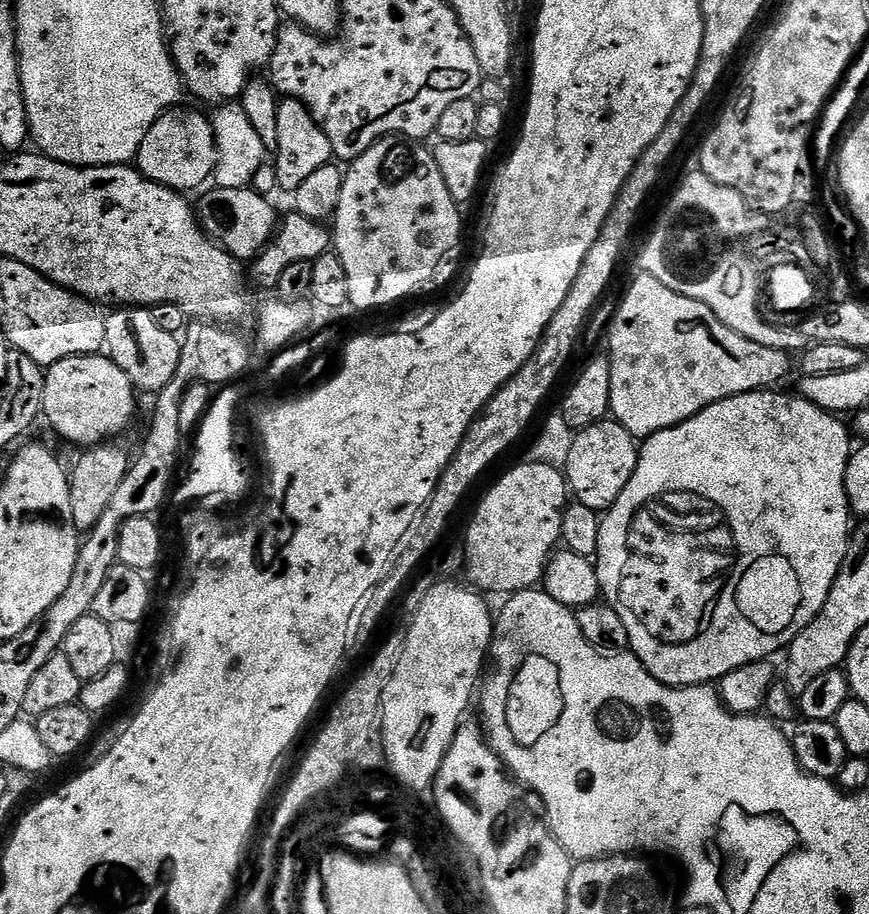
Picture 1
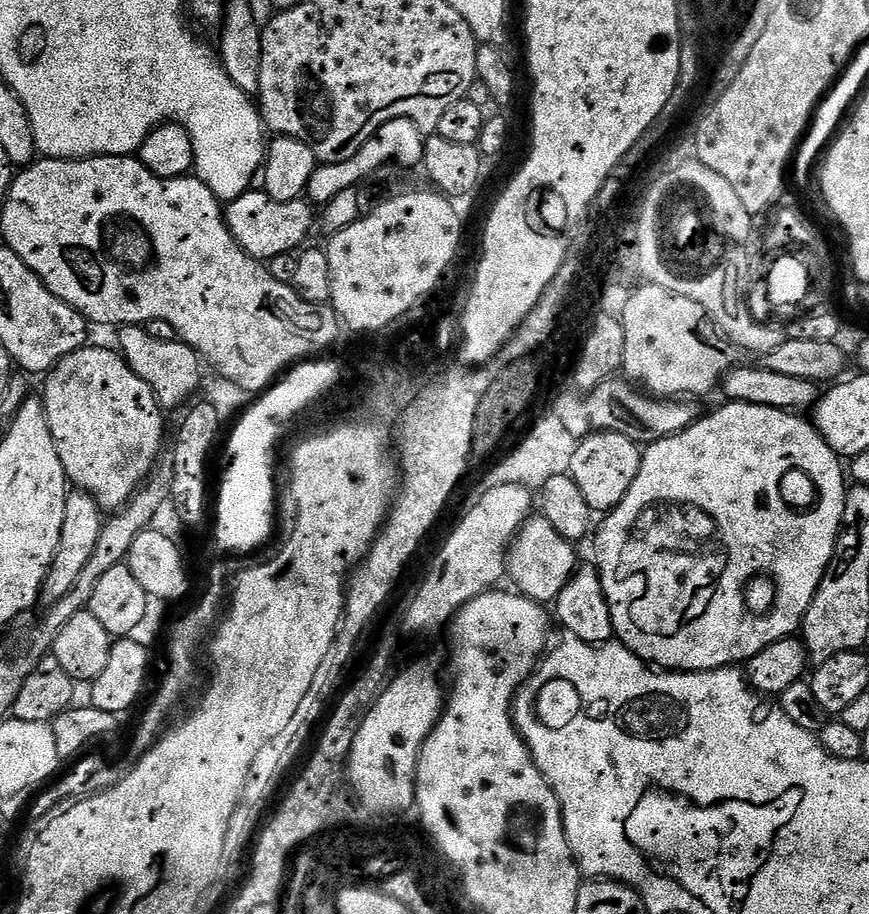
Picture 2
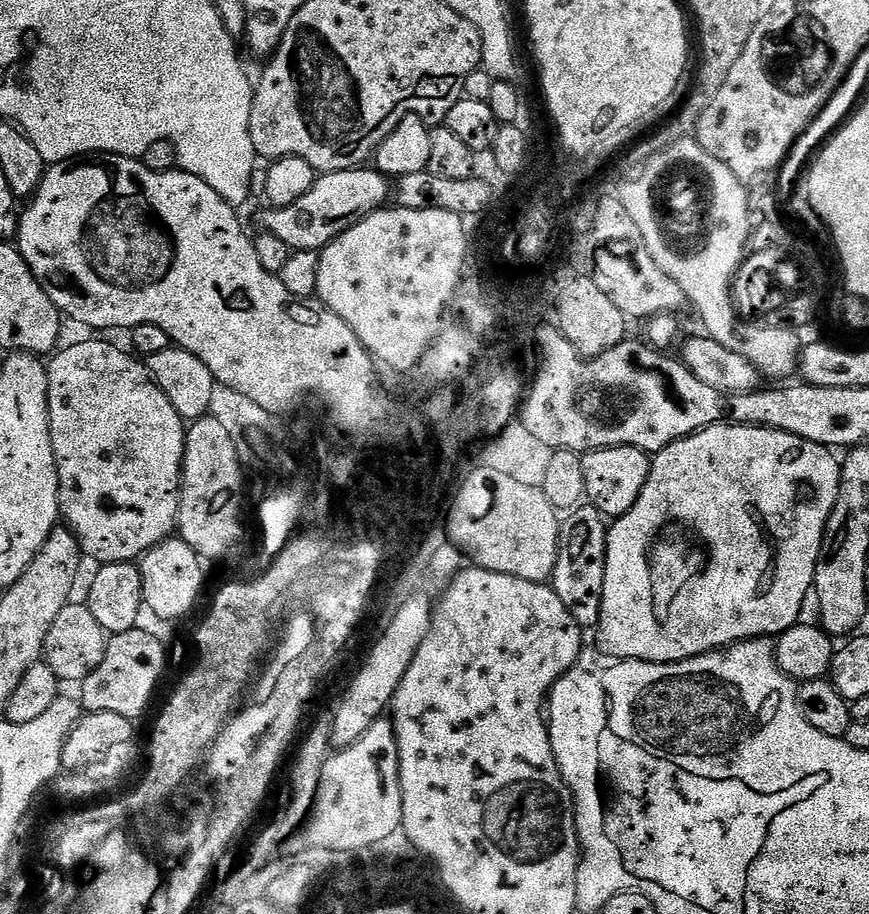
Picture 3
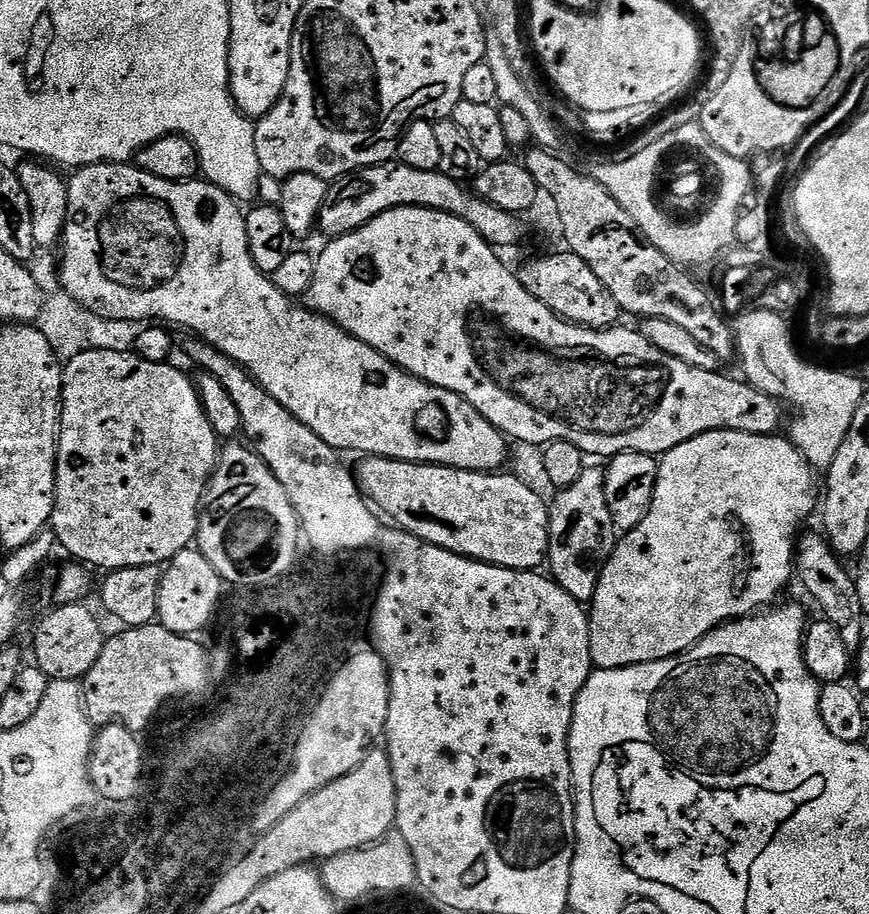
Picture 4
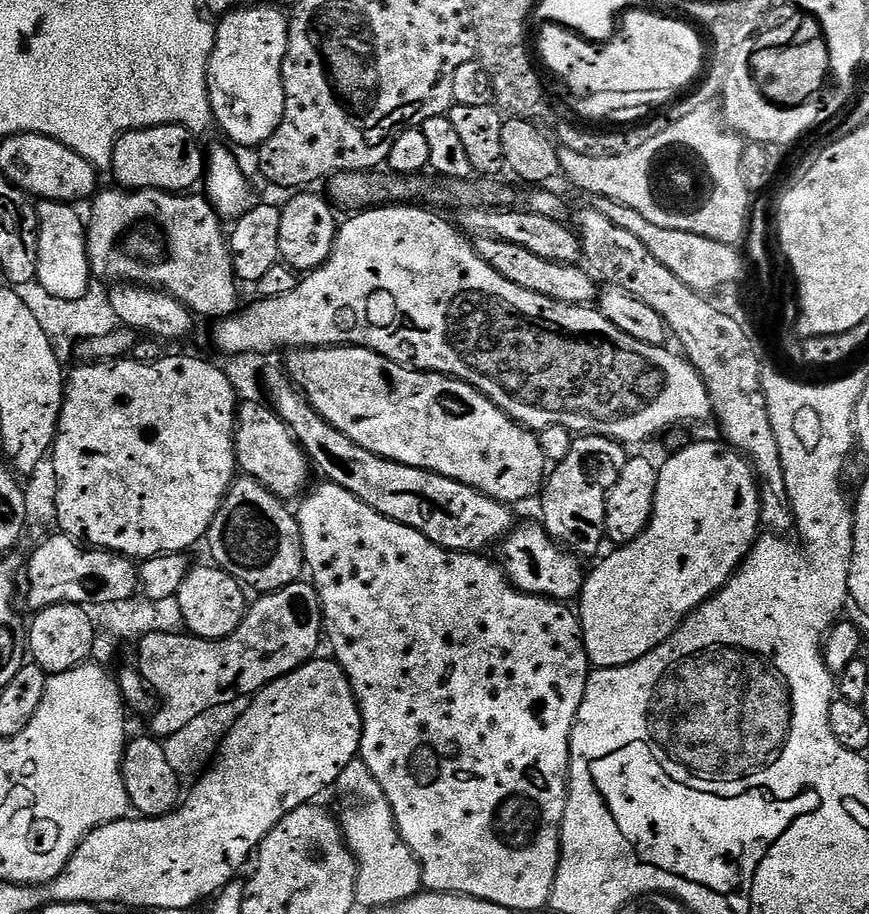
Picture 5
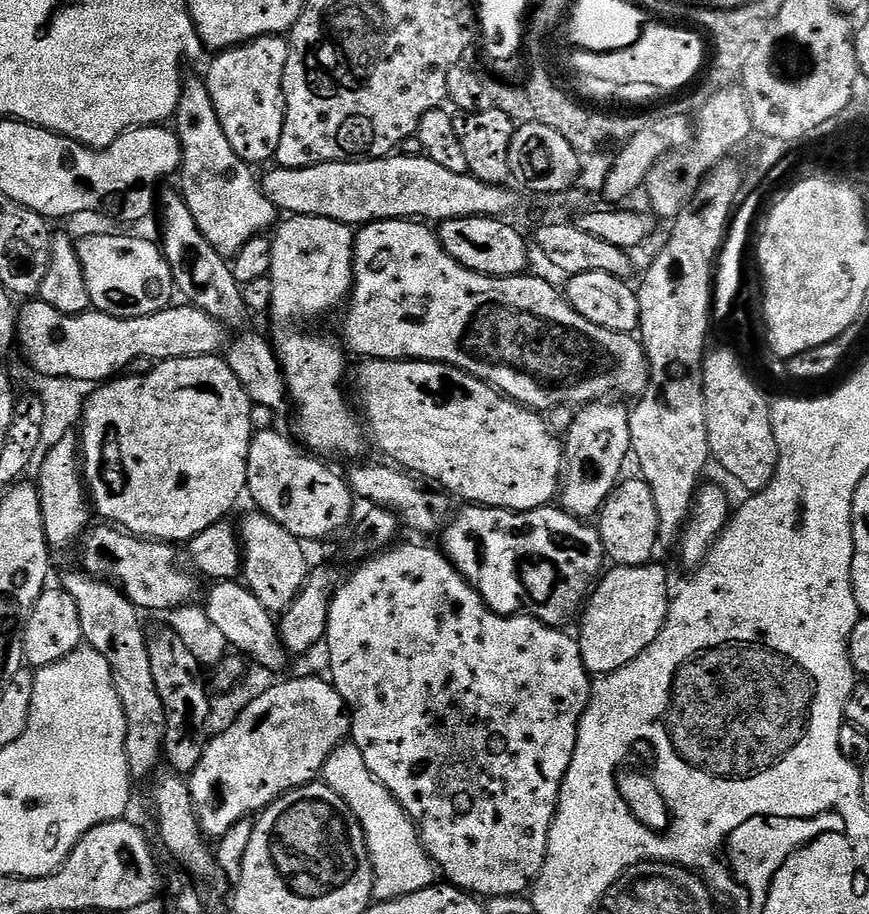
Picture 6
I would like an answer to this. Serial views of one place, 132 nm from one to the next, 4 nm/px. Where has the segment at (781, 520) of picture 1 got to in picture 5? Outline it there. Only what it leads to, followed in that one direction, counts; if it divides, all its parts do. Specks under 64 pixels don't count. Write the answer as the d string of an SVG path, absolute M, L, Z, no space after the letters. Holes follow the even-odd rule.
M716 440L688 444L664 465L659 465L654 510L644 533L629 544L613 547L613 552L585 575L584 588L578 597L578 615L588 662L593 669L638 662L638 658L664 644L691 612L728 585L728 579L736 575L756 545L762 532L756 473L746 456L741 456L728 443Z

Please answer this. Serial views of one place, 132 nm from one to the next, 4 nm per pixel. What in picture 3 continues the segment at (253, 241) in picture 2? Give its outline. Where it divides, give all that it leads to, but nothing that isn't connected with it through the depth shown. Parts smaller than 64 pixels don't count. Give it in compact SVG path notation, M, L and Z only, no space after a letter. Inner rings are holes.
M368 167L317 175L314 186L310 186L310 190L306 190L306 194L302 194L302 198L298 198L294 204L268 210L264 216L263 231L282 238L282 242L286 242L286 246L293 250L323 250L334 238L353 228L359 220L365 220L371 212L381 211L389 203L389 177L375 167Z

